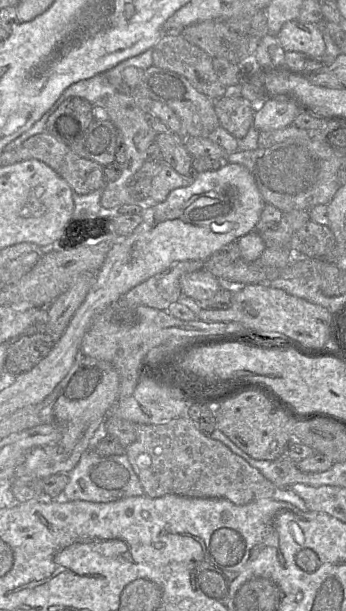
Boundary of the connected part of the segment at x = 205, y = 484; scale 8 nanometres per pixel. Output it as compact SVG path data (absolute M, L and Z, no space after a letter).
M187 416L163 424L138 425L137 438L125 448L125 455L145 495L150 498L175 494L191 498L225 498L235 505L245 505L271 499L276 489L259 470L201 432Z

